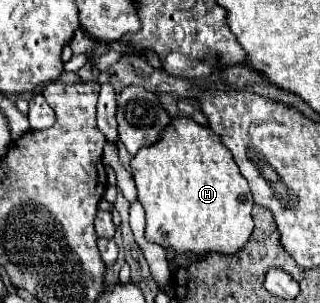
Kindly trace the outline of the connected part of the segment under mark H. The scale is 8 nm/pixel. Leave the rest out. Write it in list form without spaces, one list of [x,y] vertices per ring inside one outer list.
[[[187,117],[173,119],[171,129],[167,129],[167,133],[163,133],[155,145],[141,149],[131,159],[131,173],[137,185],[137,199],[147,213],[145,237],[149,241],[175,253],[215,251],[223,255],[237,253],[249,241],[249,235],[253,231],[253,201],[247,179],[241,177],[231,151],[209,127],[203,127]]]

